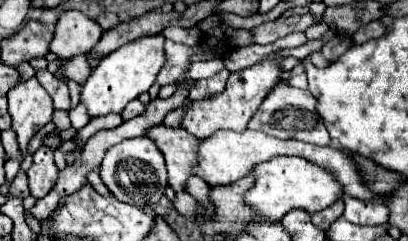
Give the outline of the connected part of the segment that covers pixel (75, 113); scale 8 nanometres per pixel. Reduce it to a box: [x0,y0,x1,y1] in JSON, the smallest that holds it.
[69,104,91,130]

